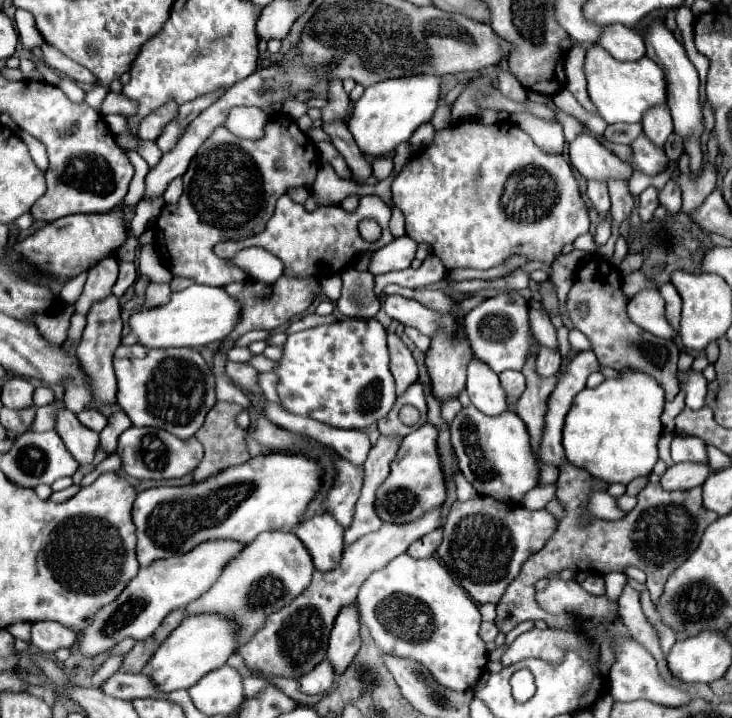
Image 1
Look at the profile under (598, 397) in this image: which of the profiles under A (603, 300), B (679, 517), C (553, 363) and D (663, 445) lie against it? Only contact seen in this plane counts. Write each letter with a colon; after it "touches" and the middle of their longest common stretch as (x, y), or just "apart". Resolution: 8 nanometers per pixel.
A: touches (651, 376)
B: touches (580, 468)
C: apart
D: touches (657, 444)

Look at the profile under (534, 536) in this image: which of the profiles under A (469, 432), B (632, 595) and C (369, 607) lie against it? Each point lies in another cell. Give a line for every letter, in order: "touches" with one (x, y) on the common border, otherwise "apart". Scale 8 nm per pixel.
A: touches (499, 499)
B: apart
C: touches (456, 579)

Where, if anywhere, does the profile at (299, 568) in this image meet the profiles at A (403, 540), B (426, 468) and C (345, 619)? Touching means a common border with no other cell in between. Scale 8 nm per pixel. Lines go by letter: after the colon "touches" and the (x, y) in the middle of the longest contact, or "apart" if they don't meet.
A: touches (277, 610)
B: apart
C: apart

